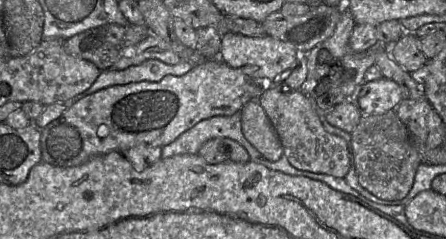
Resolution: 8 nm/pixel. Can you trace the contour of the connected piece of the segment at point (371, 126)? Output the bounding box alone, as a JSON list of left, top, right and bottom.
[350,111,422,201]

